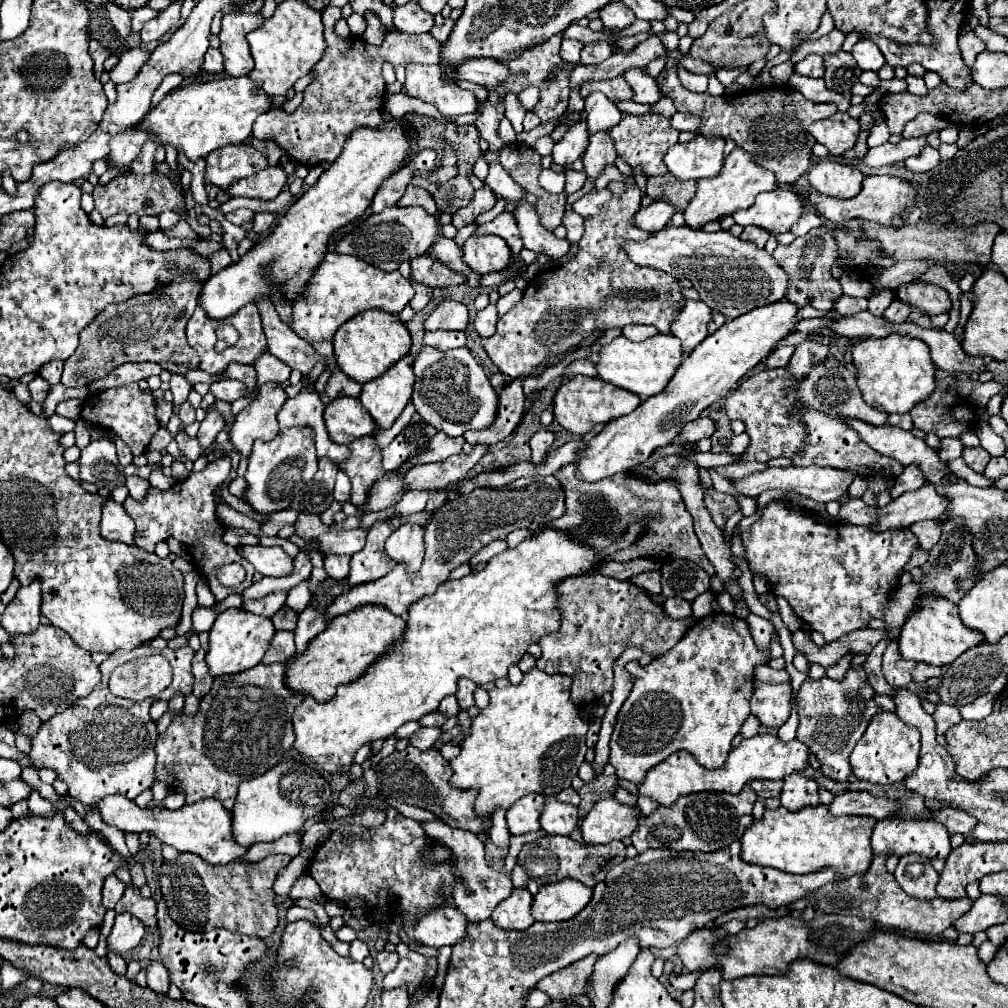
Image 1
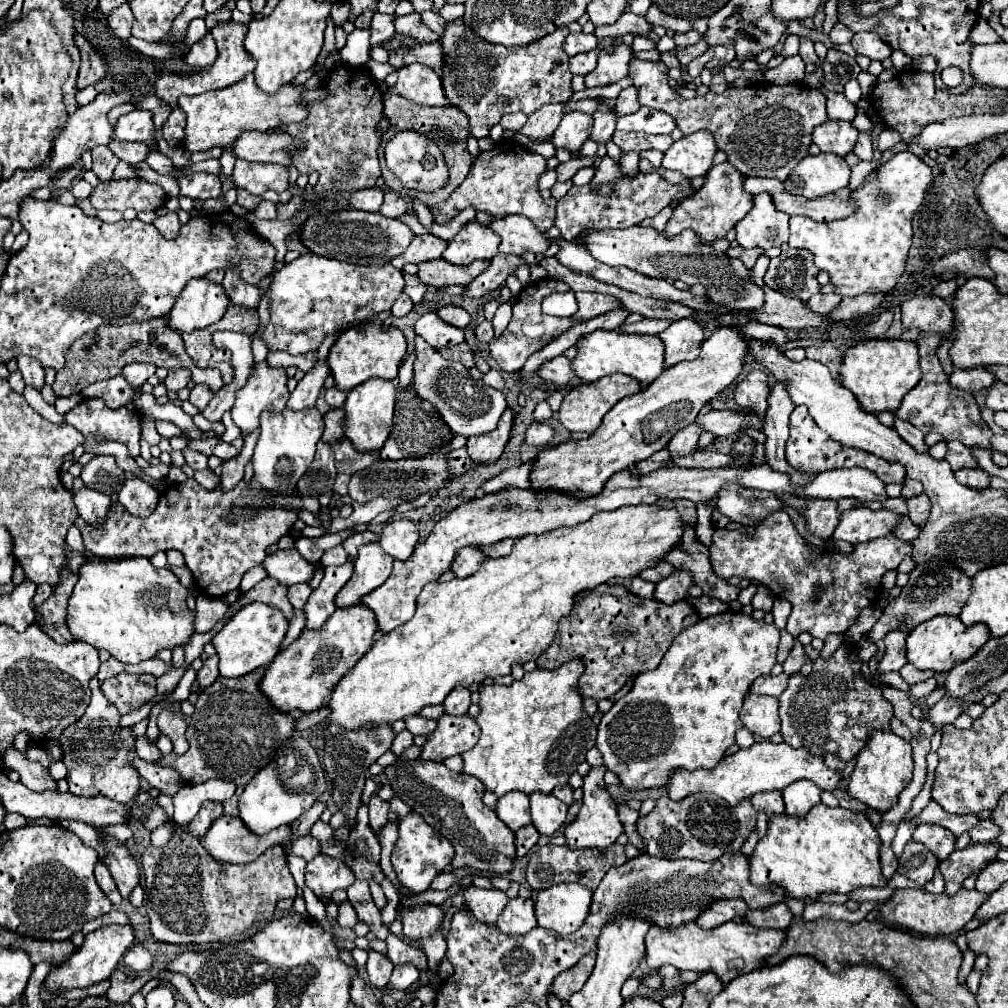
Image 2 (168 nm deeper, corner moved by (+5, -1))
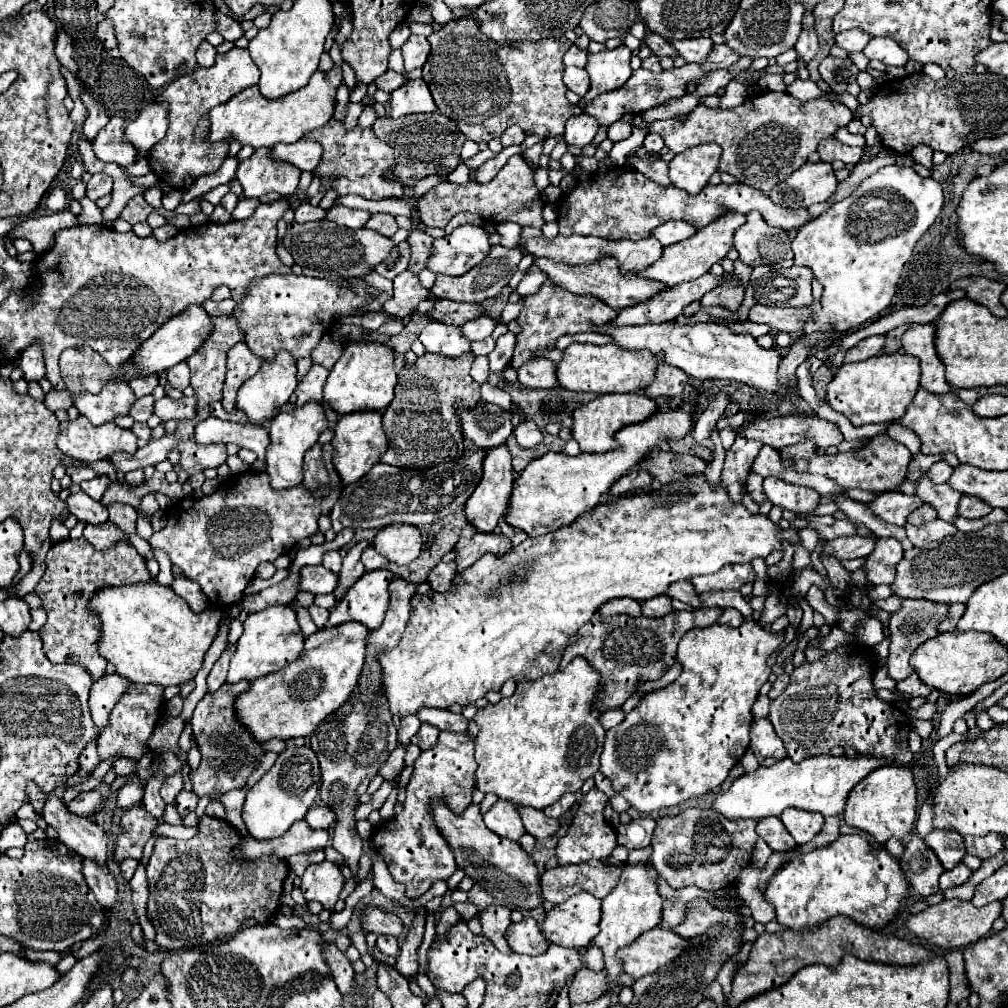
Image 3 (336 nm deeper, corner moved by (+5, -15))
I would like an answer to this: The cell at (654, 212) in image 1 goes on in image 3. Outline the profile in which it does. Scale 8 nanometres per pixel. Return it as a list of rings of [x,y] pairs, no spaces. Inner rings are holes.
[[[668,220],[666,224],[658,226],[654,232],[652,232],[652,238],[656,238],[662,246],[670,246],[670,244],[676,244],[680,240],[686,240],[690,234],[694,234],[696,230],[682,222],[682,220]]]

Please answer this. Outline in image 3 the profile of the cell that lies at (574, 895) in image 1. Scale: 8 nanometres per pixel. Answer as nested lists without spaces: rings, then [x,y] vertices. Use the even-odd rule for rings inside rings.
[[[580,892],[546,912],[544,936],[564,948],[586,948],[598,934],[600,902],[588,892]]]

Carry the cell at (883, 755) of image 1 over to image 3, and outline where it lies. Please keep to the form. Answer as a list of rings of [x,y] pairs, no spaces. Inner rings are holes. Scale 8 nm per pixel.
[[[880,766],[876,768],[876,772],[870,772],[864,780],[860,780],[852,788],[842,816],[846,824],[866,830],[880,844],[884,844],[892,836],[904,840],[904,836],[910,834],[914,826],[914,818],[916,818],[916,806],[918,806],[918,794],[916,794],[912,768],[910,766],[906,768],[904,766]]]

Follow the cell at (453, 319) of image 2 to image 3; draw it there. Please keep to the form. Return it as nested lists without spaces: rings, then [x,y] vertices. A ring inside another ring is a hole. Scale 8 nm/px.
[[[478,316],[478,318],[474,318],[474,320],[470,320],[470,322],[466,322],[462,326],[462,336],[468,338],[470,342],[484,340],[484,338],[488,338],[492,334],[494,326],[496,324],[494,324],[494,320],[490,316]]]

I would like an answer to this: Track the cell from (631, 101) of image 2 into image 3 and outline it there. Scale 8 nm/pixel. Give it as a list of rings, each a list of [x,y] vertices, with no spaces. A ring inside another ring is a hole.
[[[618,120],[618,122],[614,122],[614,124],[608,128],[608,138],[610,138],[612,142],[620,142],[620,140],[628,138],[630,134],[632,134],[632,126],[630,126],[628,122],[624,122],[624,120]]]

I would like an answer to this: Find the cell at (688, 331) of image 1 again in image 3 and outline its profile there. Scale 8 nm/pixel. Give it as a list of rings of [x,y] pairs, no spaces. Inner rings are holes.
[[[664,362],[658,364],[656,368],[656,378],[650,384],[650,388],[646,388],[646,394],[658,398],[658,396],[678,396],[684,392],[686,384],[688,384],[690,376],[674,366],[666,366]]]

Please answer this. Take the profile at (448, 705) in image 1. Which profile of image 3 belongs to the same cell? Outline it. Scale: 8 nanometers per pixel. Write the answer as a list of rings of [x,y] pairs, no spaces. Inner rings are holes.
[[[406,716],[406,718],[402,718],[402,726],[398,730],[398,742],[400,744],[408,744],[408,740],[418,732],[420,724],[422,722],[418,720],[418,716]]]

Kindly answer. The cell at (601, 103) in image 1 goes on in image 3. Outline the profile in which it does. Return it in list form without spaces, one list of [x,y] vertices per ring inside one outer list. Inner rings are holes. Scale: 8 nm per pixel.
[[[646,134],[646,138],[644,138],[644,144],[642,144],[648,152],[654,152],[654,154],[658,154],[662,148],[664,148],[664,142],[662,142],[662,136],[658,136],[658,134]]]

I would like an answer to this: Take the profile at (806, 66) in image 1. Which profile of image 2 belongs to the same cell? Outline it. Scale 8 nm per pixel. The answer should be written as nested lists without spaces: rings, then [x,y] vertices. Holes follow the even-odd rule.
[[[800,36],[800,56],[802,56],[806,62],[812,62],[812,64],[818,60],[818,56],[816,56],[816,52],[814,52],[814,42],[812,42],[810,38]]]

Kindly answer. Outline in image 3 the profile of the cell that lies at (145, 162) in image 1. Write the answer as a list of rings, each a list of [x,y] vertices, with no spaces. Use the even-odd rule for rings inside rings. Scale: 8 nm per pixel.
[[[112,116],[110,122],[98,132],[98,136],[94,138],[94,144],[92,144],[98,160],[116,162],[122,168],[126,168],[138,160],[136,158],[138,154],[134,152],[134,148],[130,148],[130,144],[126,144],[122,140],[124,122],[126,122],[126,118]]]

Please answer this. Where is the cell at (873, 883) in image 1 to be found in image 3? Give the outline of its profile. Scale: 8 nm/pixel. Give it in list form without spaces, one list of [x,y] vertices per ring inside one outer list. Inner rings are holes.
[[[952,898],[952,900],[944,900],[944,902],[936,904],[936,906],[928,906],[918,914],[912,914],[904,922],[904,926],[912,934],[928,940],[930,944],[934,944],[934,946],[938,946],[942,950],[958,950],[958,948],[964,948],[966,944],[974,944],[976,940],[986,936],[990,932],[990,928],[992,928],[992,922],[1000,916],[1000,912],[1002,912],[1000,908],[1002,908],[1000,902],[990,902],[990,904],[982,906],[982,908],[974,908],[974,904],[970,900]]]

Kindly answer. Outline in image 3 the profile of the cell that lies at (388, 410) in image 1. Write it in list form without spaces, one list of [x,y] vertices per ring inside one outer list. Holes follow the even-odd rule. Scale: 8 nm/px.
[[[358,410],[340,416],[336,428],[334,428],[334,438],[332,444],[336,448],[334,456],[334,466],[342,478],[342,484],[352,484],[360,480],[376,462],[380,462],[382,454],[388,448],[386,434],[382,428],[382,412],[378,410]]]

